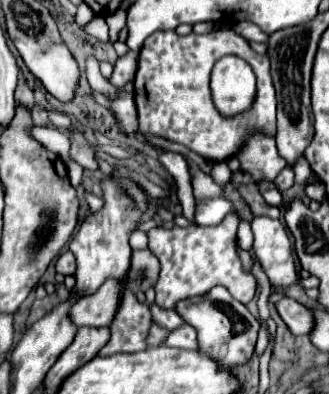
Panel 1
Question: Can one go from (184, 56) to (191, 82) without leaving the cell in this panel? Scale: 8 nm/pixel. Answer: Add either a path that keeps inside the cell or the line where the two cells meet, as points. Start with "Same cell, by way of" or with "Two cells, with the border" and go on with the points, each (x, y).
Same cell, by way of (190, 68)

